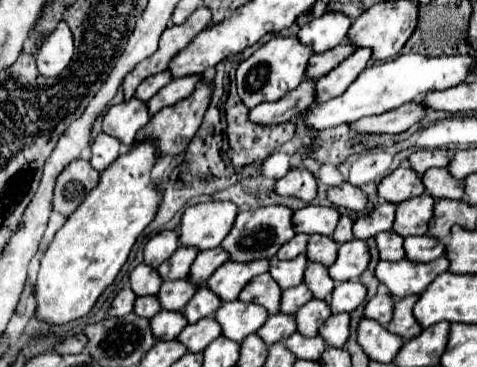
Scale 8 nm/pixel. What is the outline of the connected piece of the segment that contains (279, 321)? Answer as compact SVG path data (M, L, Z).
M276 313L270 315L268 321L258 329L258 335L264 339L264 343L270 347L276 341L284 341L286 337L290 337L292 333L296 333L298 325L294 321L294 315L286 315L286 313Z

